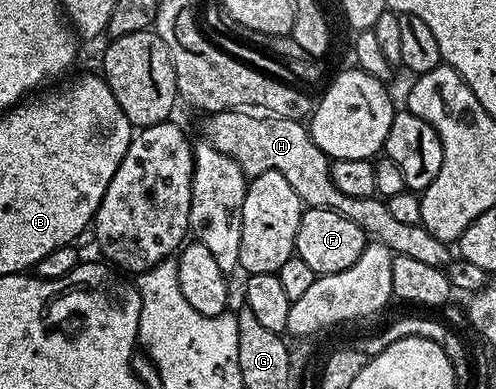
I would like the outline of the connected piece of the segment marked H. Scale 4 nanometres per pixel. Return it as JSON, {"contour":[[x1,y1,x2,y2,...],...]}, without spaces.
{"contour":[[216,111,204,119,207,119,203,123,206,142,211,143,213,149,233,157,233,161,241,165,244,175,254,177,266,171,280,171,285,181,293,185,304,205,329,209,333,213,341,213,341,217,349,217,349,221,357,221,364,233,372,240,383,243,395,255,414,257,424,265,441,268,446,268,451,262,452,248,433,237,433,233,429,233,422,223,405,225,396,221,382,198,362,199,341,193,331,180,332,160,324,151,317,149,310,130,300,120,264,117,251,111]]}

